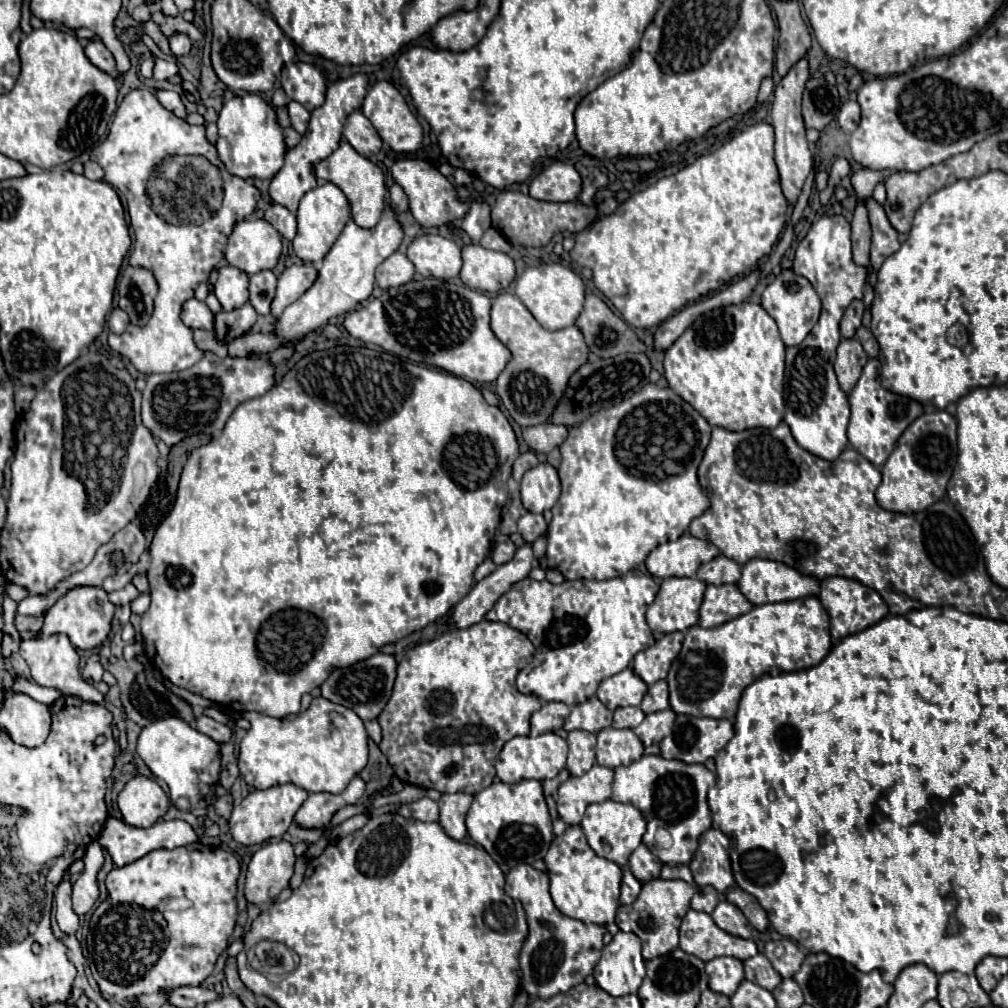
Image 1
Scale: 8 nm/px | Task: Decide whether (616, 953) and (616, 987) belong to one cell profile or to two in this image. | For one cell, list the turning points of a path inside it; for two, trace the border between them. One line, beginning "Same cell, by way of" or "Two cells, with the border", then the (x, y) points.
Same cell, by way of (617, 970)

